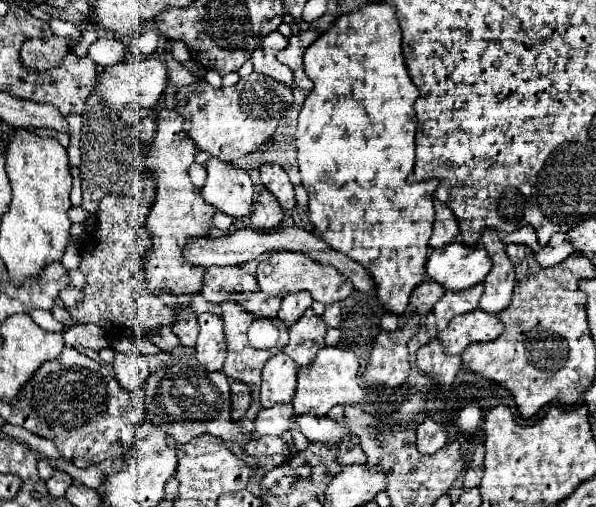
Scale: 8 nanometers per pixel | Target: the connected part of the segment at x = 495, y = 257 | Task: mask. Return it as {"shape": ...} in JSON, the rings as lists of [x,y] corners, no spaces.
{"shape":[[[483,229],[481,243],[483,243],[483,249],[491,257],[493,267],[491,267],[489,275],[485,277],[485,281],[483,281],[485,293],[479,301],[479,307],[485,313],[499,315],[505,309],[505,305],[509,305],[509,301],[513,297],[515,271],[513,271],[511,261],[505,253],[505,245],[503,245],[503,241],[501,241],[501,237],[495,229]]]}

